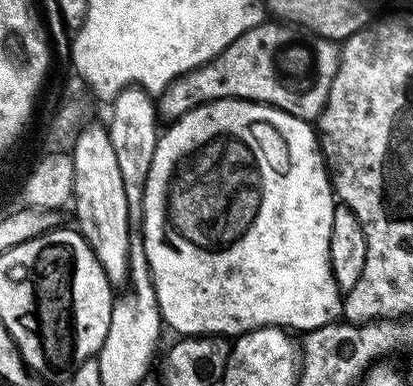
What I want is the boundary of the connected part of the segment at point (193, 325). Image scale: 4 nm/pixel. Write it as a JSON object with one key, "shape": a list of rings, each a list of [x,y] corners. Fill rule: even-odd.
{"shape":[[[218,100],[198,105],[173,121],[168,128],[170,129],[167,132],[165,129],[159,135],[156,150],[152,154],[148,182],[143,187],[141,224],[144,253],[147,254],[150,277],[156,290],[163,325],[169,331],[171,328],[172,331],[178,332],[174,334],[179,337],[237,338],[243,332],[251,332],[257,328],[285,328],[305,334],[325,324],[335,323],[342,315],[342,296],[330,265],[330,239],[336,197],[334,189],[330,187],[330,173],[326,171],[326,161],[322,159],[315,129],[299,116],[293,116],[273,103],[246,100]]]}

